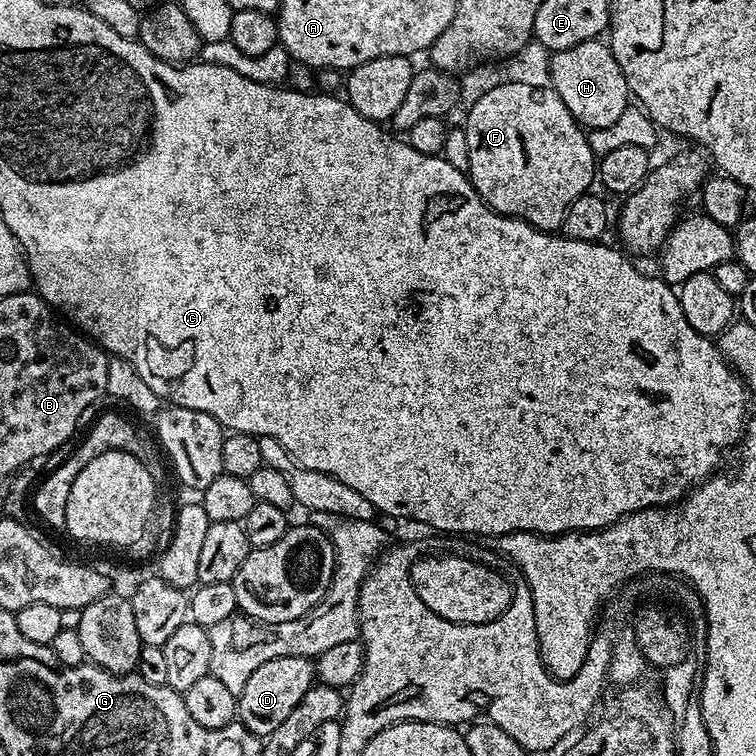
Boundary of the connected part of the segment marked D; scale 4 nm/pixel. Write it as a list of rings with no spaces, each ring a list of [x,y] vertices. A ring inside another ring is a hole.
[[[287,656],[274,658],[274,662],[265,662],[246,678],[246,686],[238,693],[236,714],[239,723],[246,726],[255,736],[267,738],[271,732],[287,718],[294,706],[302,702],[302,694],[310,690],[314,683],[314,664],[306,656]]]

